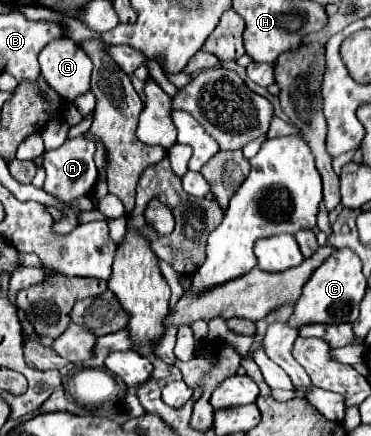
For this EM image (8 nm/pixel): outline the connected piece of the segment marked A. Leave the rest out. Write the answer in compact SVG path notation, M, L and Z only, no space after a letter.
M79 135L79 137L67 139L59 149L45 151L43 153L43 167L47 171L47 179L45 179L43 189L47 193L53 193L55 197L59 197L63 201L71 201L75 197L89 195L93 191L95 181L97 181L97 167L95 167L95 161L93 161L95 149L97 147L95 147L93 139Z

